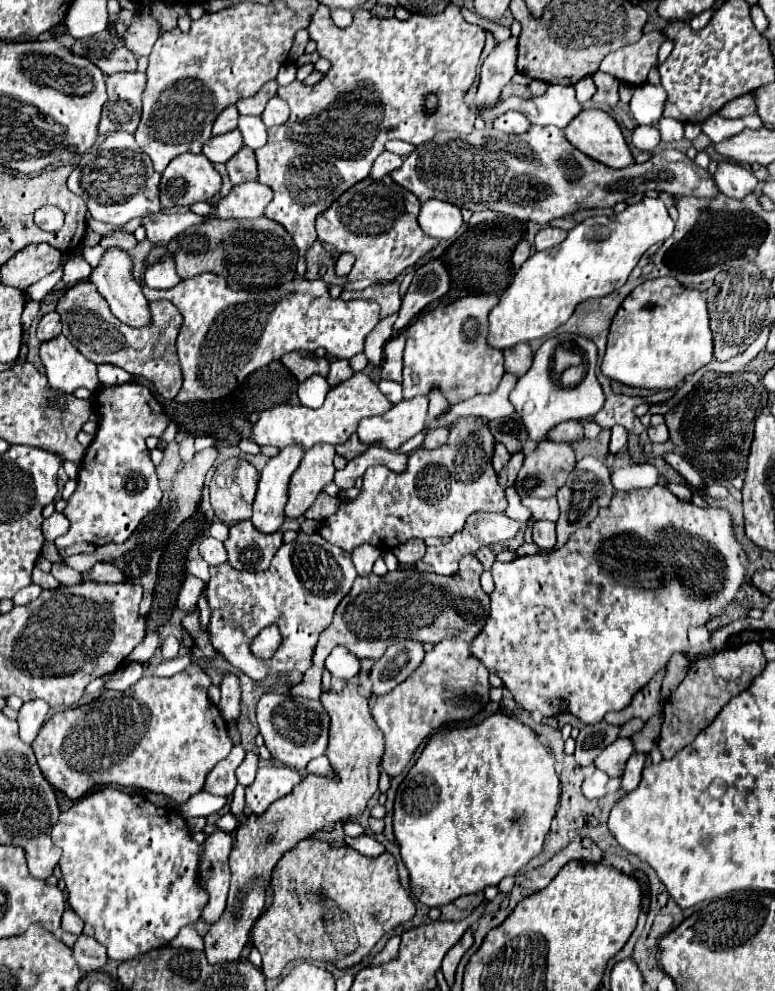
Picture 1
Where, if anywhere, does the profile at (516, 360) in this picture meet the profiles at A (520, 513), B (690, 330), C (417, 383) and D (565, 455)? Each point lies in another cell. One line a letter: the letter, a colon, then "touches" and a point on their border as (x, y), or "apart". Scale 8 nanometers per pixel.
A: apart
B: apart
C: touches (503, 362)
D: apart

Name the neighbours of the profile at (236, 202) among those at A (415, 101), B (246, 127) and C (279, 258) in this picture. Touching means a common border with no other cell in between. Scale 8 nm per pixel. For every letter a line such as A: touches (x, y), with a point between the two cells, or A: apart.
A: touches (272, 192)
B: apart
C: touches (236, 218)

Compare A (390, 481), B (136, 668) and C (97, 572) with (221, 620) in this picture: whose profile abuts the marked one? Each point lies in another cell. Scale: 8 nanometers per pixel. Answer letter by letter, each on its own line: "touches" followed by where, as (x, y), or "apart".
A: touches (332, 542)
B: apart
C: apart

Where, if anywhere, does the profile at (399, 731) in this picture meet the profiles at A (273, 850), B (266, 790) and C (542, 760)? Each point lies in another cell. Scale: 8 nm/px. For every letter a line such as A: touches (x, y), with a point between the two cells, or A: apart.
A: touches (380, 730)
B: apart
C: touches (447, 725)

